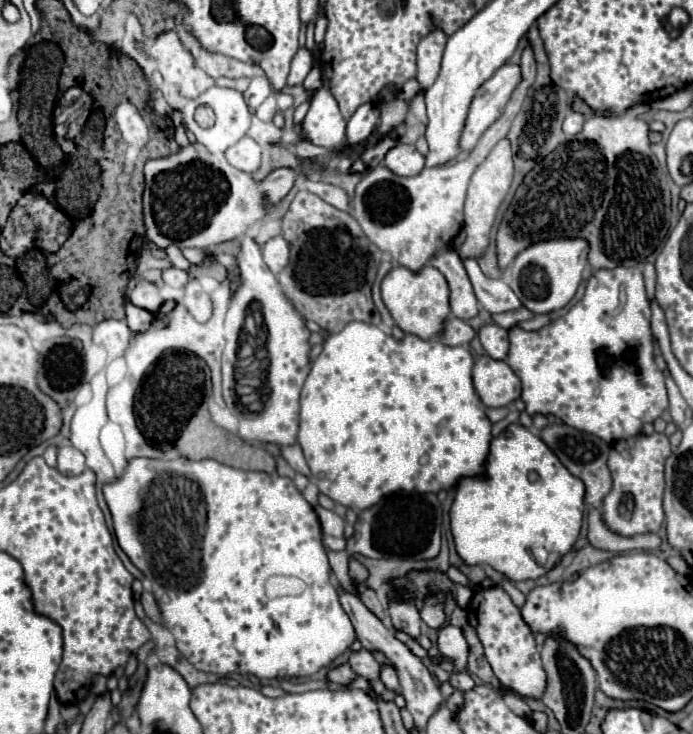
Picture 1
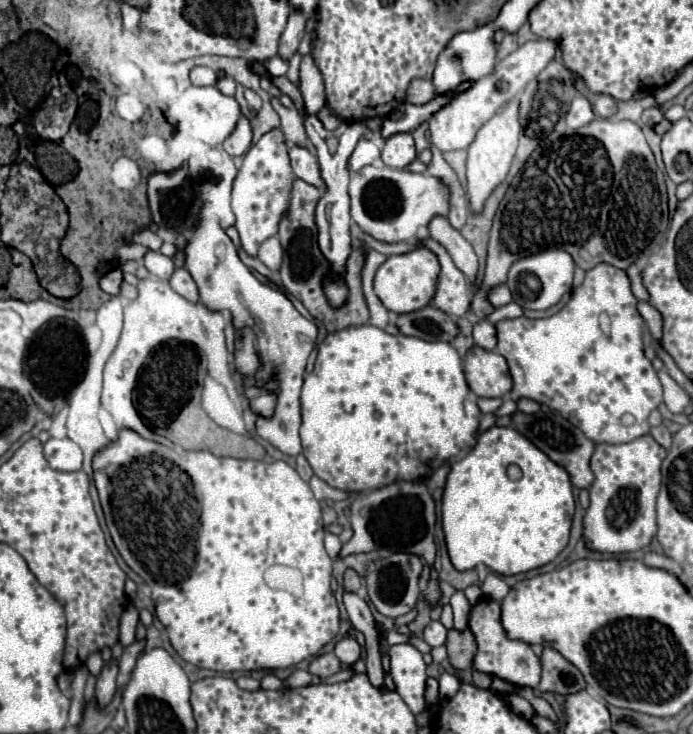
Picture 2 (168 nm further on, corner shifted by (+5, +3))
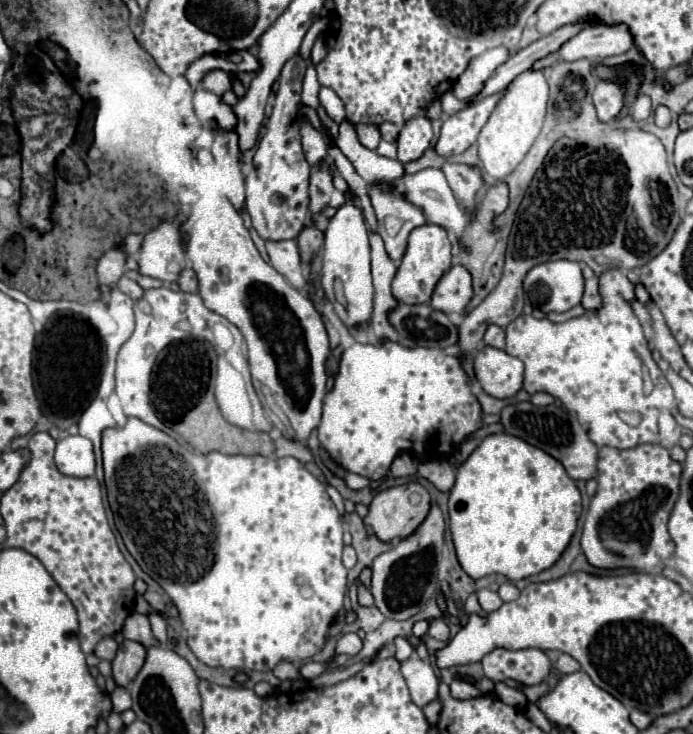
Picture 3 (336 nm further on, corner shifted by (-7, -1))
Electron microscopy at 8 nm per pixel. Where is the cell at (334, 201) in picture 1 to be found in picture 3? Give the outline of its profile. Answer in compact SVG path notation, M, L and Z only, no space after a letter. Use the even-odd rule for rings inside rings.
M302 119L300 135L302 135L302 151L304 151L306 161L312 167L318 167L320 163L324 163L324 159L328 155L328 145L326 145L326 139L322 137L322 133L318 133L306 119Z

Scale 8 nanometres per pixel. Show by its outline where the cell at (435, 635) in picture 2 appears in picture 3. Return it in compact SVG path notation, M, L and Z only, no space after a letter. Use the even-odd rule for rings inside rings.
M434 619L434 621L430 623L428 635L430 635L430 637L434 637L434 639L438 639L438 641L442 641L442 643L448 643L448 639L450 639L448 623L446 623L446 621L442 621L442 619Z

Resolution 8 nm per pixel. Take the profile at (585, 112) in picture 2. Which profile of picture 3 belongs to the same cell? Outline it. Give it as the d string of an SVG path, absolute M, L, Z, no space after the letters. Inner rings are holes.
M598 81L594 97L592 97L598 121L602 121L602 123L612 121L622 109L622 97L624 97L624 87L622 85Z

